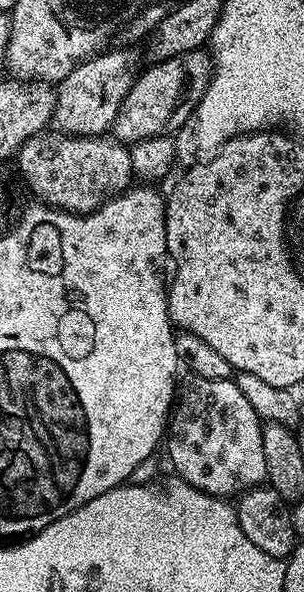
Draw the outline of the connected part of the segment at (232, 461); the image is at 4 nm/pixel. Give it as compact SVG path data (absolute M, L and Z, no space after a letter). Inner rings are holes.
M193 377L185 390L176 394L167 425L167 451L169 459L180 480L191 487L202 489L212 497L233 499L246 489L258 488L267 478L267 459L263 459L262 420L247 403L236 380L208 381Z

